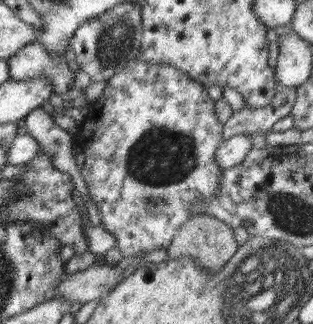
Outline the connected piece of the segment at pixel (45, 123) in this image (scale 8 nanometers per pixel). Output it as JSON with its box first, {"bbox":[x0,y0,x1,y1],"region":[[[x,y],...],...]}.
{"bbox":[23,107,101,226],"region":[[[41,107],[32,109],[23,121],[27,134],[38,141],[40,149],[52,159],[52,164],[59,171],[64,171],[71,176],[74,188],[81,193],[87,206],[91,224],[100,226],[101,214],[94,199],[90,196],[84,176],[78,168],[73,150],[71,150],[76,144],[72,136],[55,124],[51,116]]]}

